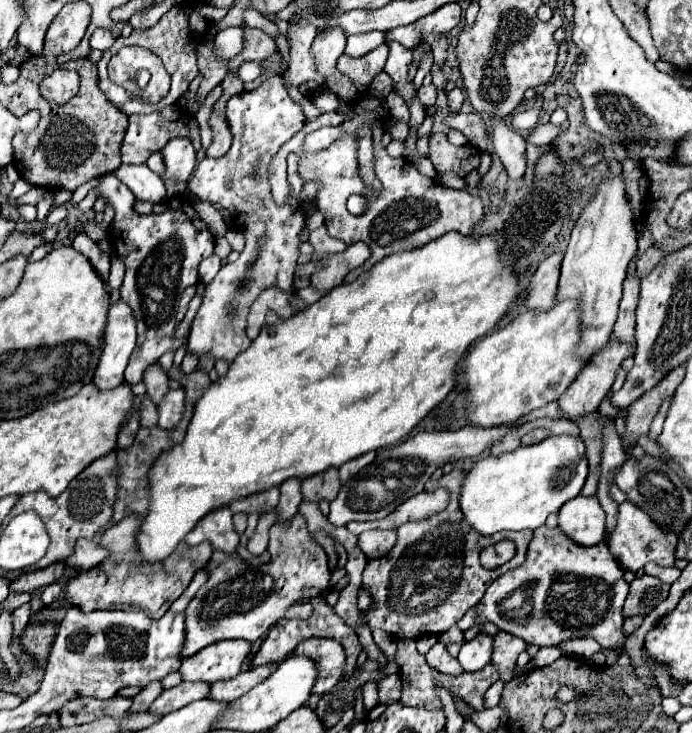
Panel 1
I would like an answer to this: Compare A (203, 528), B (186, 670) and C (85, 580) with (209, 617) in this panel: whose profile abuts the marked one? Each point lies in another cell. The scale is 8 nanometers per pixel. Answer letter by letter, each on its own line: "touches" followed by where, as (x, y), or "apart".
A: touches (224, 552)
B: touches (216, 642)
C: touches (208, 558)

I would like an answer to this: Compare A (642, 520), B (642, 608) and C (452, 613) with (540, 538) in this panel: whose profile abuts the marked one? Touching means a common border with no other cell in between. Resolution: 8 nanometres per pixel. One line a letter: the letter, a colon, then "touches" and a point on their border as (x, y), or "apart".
A: touches (613, 555)
B: touches (624, 602)
C: touches (507, 571)

